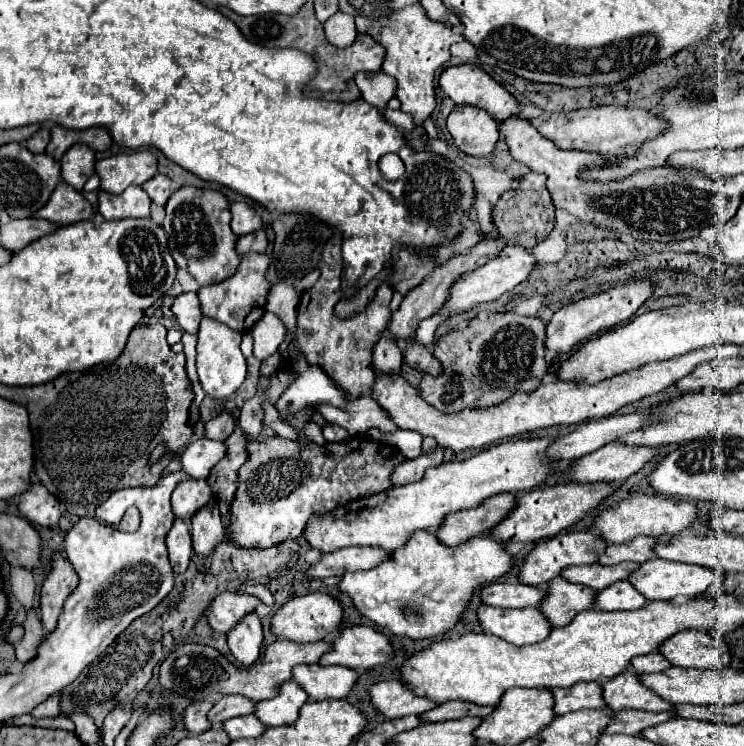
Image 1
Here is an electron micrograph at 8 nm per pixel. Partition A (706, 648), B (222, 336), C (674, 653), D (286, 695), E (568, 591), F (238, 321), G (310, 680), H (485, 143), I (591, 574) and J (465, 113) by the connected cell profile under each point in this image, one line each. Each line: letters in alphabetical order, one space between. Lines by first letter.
A C
B
D
E
F
G
H J
I

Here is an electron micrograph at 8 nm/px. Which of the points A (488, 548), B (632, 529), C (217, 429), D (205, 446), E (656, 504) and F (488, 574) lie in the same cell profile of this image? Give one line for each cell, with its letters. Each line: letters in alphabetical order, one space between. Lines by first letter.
A F
B E
C
D

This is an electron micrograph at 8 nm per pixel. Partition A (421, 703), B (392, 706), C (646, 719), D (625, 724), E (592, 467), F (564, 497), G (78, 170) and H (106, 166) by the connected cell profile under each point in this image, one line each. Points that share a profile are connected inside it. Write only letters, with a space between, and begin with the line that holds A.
A B
C D
E
F
G
H

